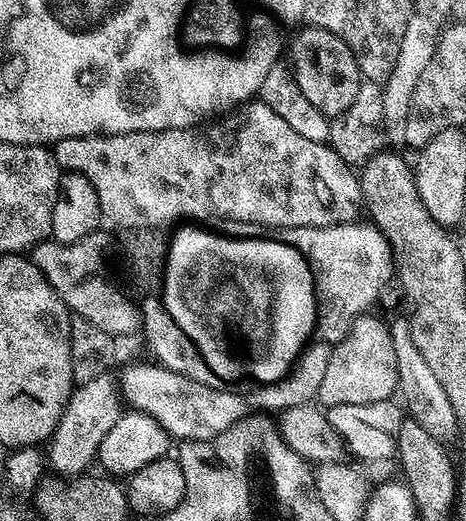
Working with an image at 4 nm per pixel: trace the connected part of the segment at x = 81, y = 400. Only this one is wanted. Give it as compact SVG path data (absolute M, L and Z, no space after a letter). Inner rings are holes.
M107 372L100 374L94 380L86 382L81 385L77 385L71 392L69 402L66 403L64 414L61 416L60 422L57 424L57 428L51 436L48 447L50 447L50 460L48 456L48 462L54 466L59 475L67 477L75 477L81 475L81 472L90 462L95 461L98 453L98 446L103 441L105 434L108 434L108 430L112 428L119 420L122 413L122 400L118 391L118 384L113 373Z

